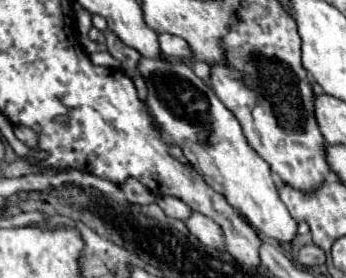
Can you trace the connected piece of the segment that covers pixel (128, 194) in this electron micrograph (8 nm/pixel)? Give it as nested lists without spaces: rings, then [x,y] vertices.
[[[127,179],[123,183],[121,191],[125,193],[125,199],[129,203],[135,203],[135,205],[151,205],[151,203],[155,203],[155,195],[147,187],[141,187],[141,183],[137,183],[137,179]]]

